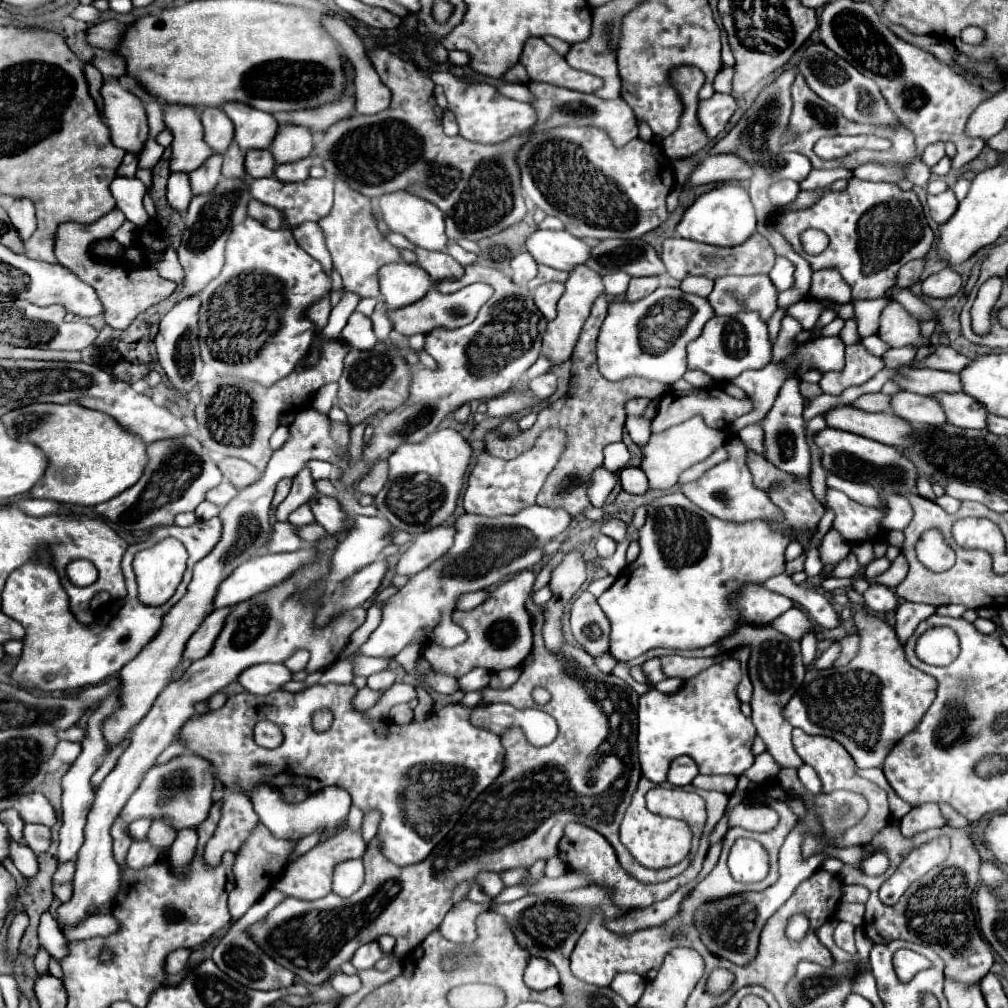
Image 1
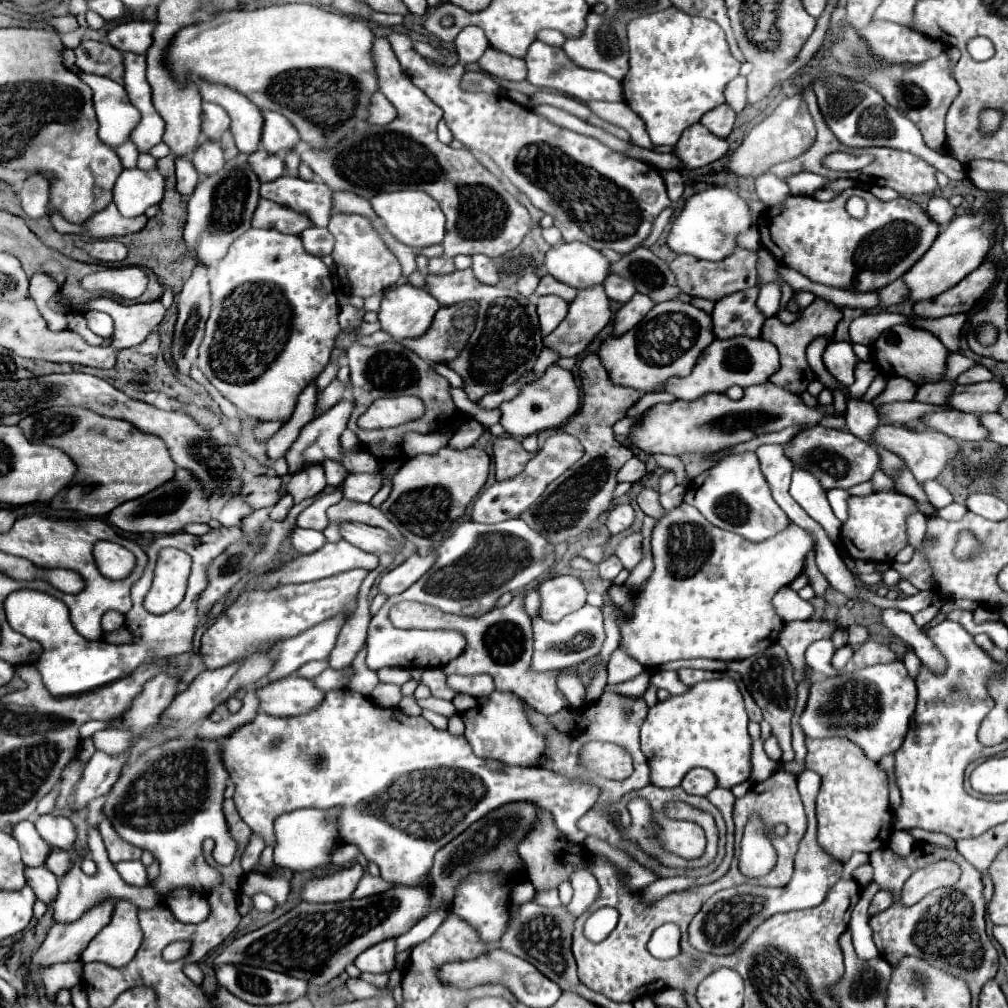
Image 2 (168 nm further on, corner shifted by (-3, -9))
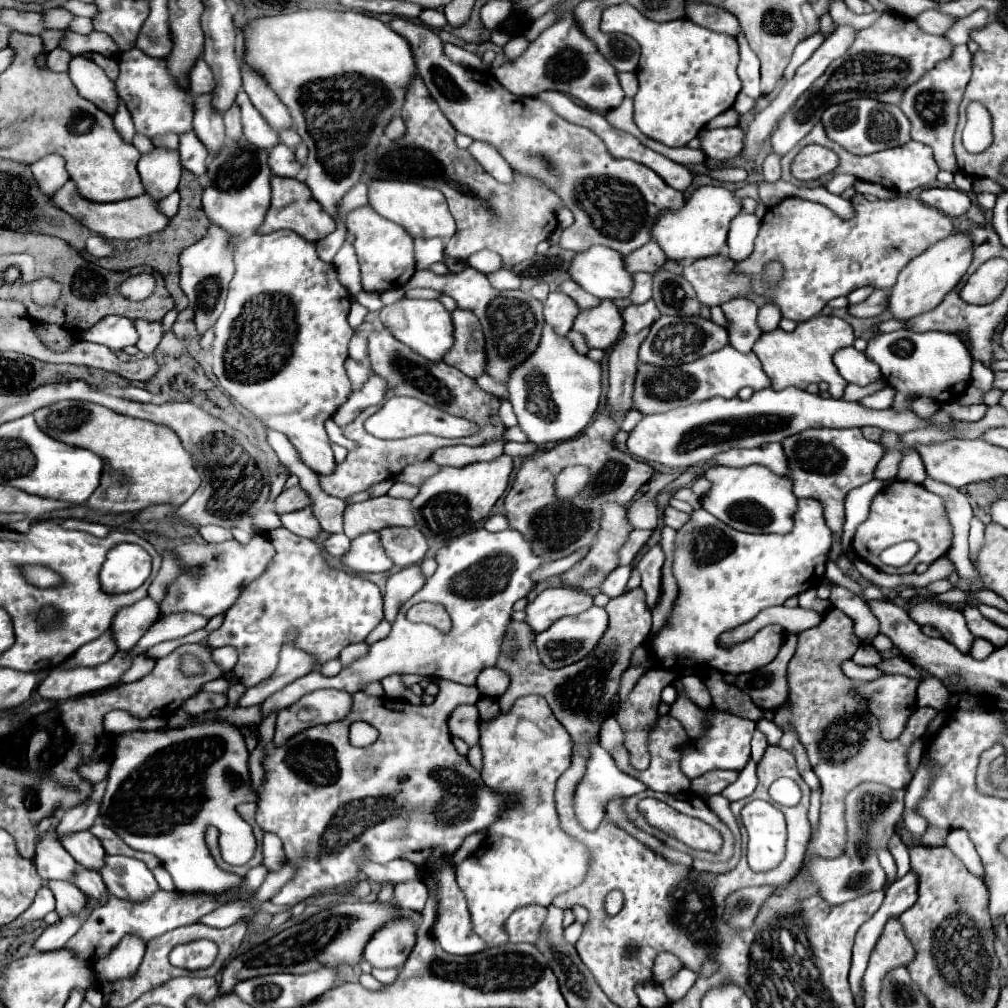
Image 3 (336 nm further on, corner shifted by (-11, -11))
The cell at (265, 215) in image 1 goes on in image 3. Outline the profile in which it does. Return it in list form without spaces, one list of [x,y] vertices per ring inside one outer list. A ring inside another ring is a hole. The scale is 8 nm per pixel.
[[[273,177],[271,187],[273,187],[271,207],[265,215],[263,225],[259,227],[259,233],[273,233],[277,229],[291,229],[291,231],[299,233],[301,237],[315,243],[335,229],[335,221],[331,219],[329,213],[325,213],[319,207],[319,203],[313,199],[313,195],[305,183],[301,183],[297,179],[289,179],[289,177]]]

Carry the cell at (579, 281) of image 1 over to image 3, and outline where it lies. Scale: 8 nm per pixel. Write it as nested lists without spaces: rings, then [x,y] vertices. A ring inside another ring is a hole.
[[[605,299],[589,311],[579,311],[573,331],[579,331],[591,349],[607,349],[619,339],[623,319],[615,303]]]

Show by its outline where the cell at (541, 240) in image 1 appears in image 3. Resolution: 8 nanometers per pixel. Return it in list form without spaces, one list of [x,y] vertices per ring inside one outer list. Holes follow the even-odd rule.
[[[601,245],[575,253],[569,275],[577,285],[599,299],[623,299],[633,289],[633,279],[631,273],[625,271],[621,253]]]

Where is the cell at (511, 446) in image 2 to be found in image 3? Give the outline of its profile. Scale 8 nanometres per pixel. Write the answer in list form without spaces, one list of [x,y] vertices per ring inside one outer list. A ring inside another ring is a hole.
[[[603,409],[583,433],[569,441],[559,441],[547,451],[540,451],[523,457],[515,481],[505,497],[505,515],[509,525],[523,533],[527,541],[533,543],[535,555],[545,561],[567,557],[579,551],[585,545],[591,545],[599,531],[601,507],[607,501],[615,501],[621,505],[631,503],[633,495],[639,491],[643,483],[653,475],[653,467],[645,461],[633,459],[629,453],[619,451],[615,447],[615,433],[621,427],[621,419],[611,417],[607,409]],[[569,465],[585,465],[591,471],[591,481],[581,495],[573,499],[557,499],[555,495],[555,479],[557,471]]]

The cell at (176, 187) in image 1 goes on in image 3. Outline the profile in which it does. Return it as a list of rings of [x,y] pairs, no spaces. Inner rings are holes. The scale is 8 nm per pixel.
[[[193,131],[179,135],[179,155],[181,155],[181,165],[185,169],[189,169],[197,177],[205,175],[209,153]]]

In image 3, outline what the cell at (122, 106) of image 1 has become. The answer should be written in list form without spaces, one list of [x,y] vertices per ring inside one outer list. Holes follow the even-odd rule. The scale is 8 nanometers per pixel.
[[[75,57],[69,65],[69,77],[79,89],[79,95],[93,101],[105,113],[115,115],[119,107],[119,95],[115,83],[87,57]]]

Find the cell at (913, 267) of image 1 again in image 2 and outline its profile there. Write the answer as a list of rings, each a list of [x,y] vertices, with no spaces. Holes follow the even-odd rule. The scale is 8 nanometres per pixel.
[[[901,279],[885,285],[883,289],[877,291],[879,295],[879,307],[885,309],[889,305],[895,305],[895,303],[901,303],[905,299],[905,283]]]

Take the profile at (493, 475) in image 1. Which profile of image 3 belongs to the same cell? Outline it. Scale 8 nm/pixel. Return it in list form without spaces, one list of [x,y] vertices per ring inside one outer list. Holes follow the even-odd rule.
[[[497,513],[497,515],[491,515],[485,519],[485,529],[487,531],[503,531],[503,529],[509,529],[509,521],[503,513]]]

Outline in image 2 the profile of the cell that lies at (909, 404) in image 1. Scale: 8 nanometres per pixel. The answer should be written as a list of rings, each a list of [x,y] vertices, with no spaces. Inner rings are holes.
[[[937,411],[925,415],[923,421],[929,421],[935,431],[941,431],[957,441],[981,441],[989,439],[989,431],[981,425],[979,417],[963,411]]]

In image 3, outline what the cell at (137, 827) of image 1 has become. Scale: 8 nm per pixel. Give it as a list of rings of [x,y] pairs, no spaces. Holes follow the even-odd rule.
[[[157,865],[157,867],[153,869],[153,875],[155,875],[155,879],[157,879],[157,883],[159,883],[161,889],[165,889],[165,891],[173,891],[173,889],[175,889],[175,885],[173,885],[173,881],[171,881],[171,875],[165,871],[163,865]]]

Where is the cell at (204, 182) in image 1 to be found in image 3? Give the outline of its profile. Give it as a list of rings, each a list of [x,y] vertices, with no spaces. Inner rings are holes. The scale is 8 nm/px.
[[[201,95],[195,99],[195,119],[193,131],[199,141],[207,147],[209,157],[217,155],[221,147],[225,147],[225,125],[223,117],[219,117],[211,107],[211,95]]]

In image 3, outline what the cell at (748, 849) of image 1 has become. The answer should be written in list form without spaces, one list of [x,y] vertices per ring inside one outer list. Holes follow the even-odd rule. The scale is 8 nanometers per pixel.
[[[751,801],[741,811],[749,833],[747,859],[753,871],[769,871],[785,857],[785,817],[767,801]]]

